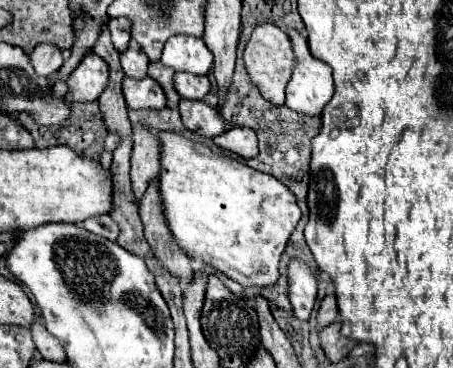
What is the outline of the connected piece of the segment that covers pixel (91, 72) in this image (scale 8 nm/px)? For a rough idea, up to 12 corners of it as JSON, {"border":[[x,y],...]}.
{"border":[[89,53],[67,79],[67,103],[97,101],[109,67]]}

